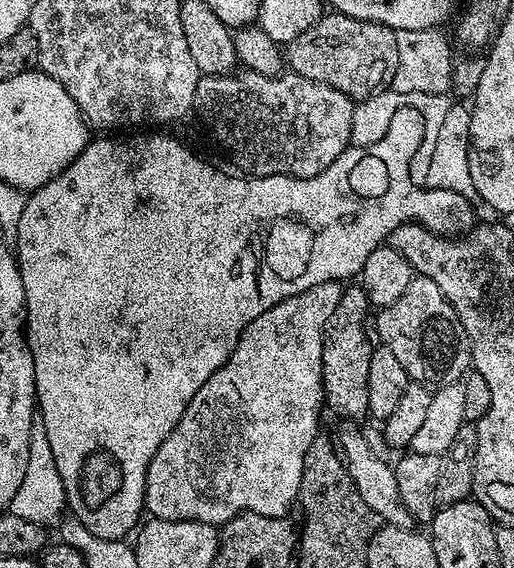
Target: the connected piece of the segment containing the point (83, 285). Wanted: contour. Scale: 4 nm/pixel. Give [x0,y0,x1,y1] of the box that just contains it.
[19,105,475,541]

